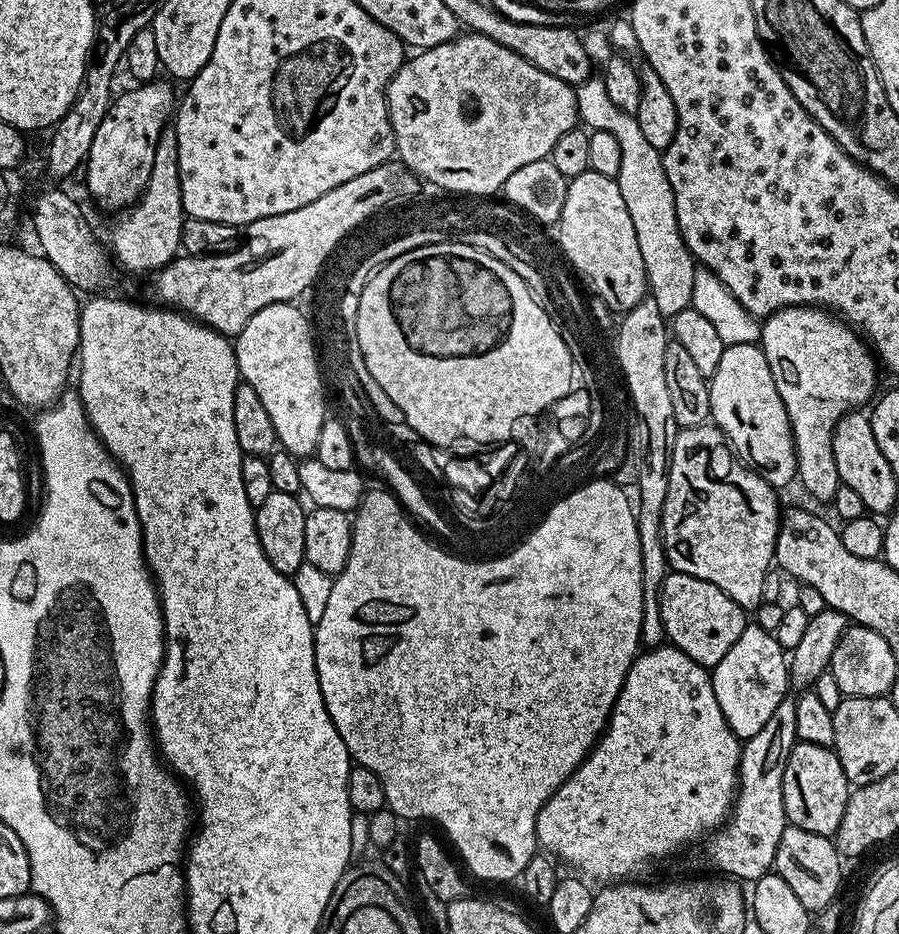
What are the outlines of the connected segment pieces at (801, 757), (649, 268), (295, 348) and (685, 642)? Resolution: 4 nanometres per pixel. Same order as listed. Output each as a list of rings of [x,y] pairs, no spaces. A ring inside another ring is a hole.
[[[799,741],[790,750],[789,758],[786,759],[785,777],[782,779],[782,799],[785,802],[788,824],[798,826],[802,830],[810,830],[810,834],[835,837],[838,826],[842,822],[842,814],[846,810],[849,791],[850,785],[842,770],[842,762],[838,762],[836,753],[831,747]]]
[[[589,78],[579,85],[576,88],[576,104],[580,107],[579,119],[592,132],[614,134],[614,138],[618,138],[622,166],[618,166],[618,174],[614,179],[618,190],[622,190],[622,202],[626,202],[626,210],[630,210],[634,234],[638,234],[638,251],[646,266],[648,296],[658,306],[658,310],[662,310],[664,317],[676,316],[692,306],[698,261],[680,233],[678,214],[674,210],[674,190],[670,186],[670,178],[666,178],[661,149],[650,146],[633,113],[614,104],[603,79]]]
[[[289,302],[258,310],[235,337],[234,347],[241,381],[254,386],[258,398],[262,398],[262,406],[274,422],[279,447],[294,457],[305,458],[315,453],[326,412],[324,384],[320,381],[322,364],[312,340],[314,328],[296,306]]]
[[[669,571],[668,577],[662,582],[660,609],[664,635],[671,647],[681,648],[687,656],[694,658],[694,662],[709,670],[722,662],[726,650],[738,642],[738,634],[742,634],[746,623],[745,609],[740,608],[734,598],[702,578],[681,572]]]

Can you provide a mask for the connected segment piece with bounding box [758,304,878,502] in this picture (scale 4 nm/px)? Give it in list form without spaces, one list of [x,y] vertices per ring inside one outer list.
[[[807,304],[783,308],[775,312],[773,316],[767,317],[763,321],[758,343],[766,354],[770,374],[774,374],[774,386],[778,386],[782,406],[786,406],[786,414],[792,423],[798,484],[801,484],[814,499],[830,502],[841,486],[838,466],[834,466],[832,435],[836,429],[836,423],[847,412],[863,409],[865,407],[863,404],[877,395],[877,357],[866,343],[865,337],[847,320],[819,306]]]

